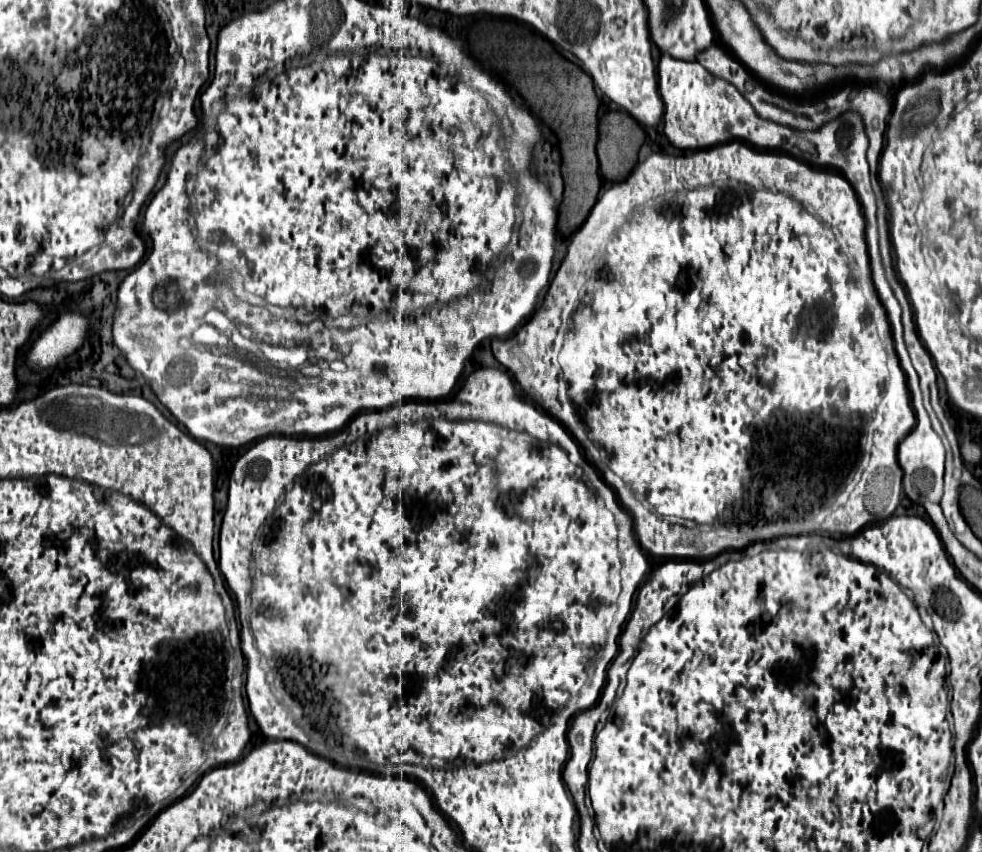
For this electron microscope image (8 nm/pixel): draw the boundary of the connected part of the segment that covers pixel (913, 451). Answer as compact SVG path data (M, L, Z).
M898 347L898 359L900 359L900 365L902 365L906 381L908 381L912 407L914 407L914 415L916 415L916 427L910 431L910 435L898 447L898 463L904 471L904 493L914 503L924 503L924 501L940 503L942 477L944 477L944 445L930 425L930 417L928 417L928 413L922 405L922 395L920 395L920 389L918 389L918 383L916 383L918 373L914 371L914 367L910 363L910 357L908 357L908 351L904 347Z

